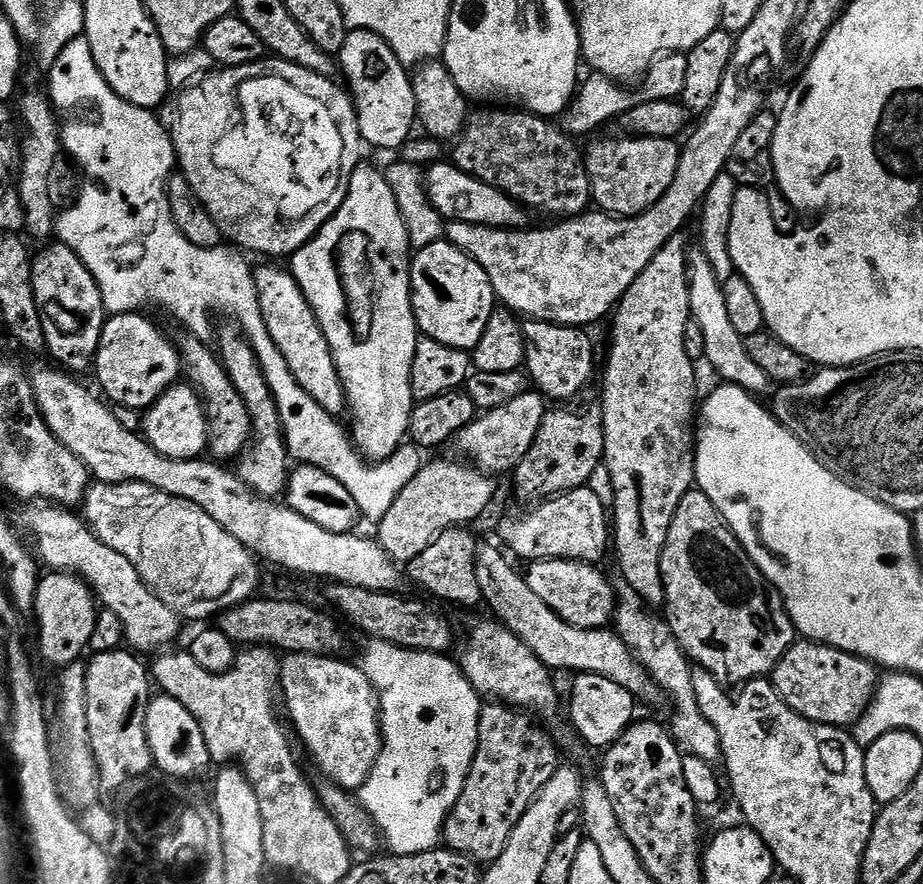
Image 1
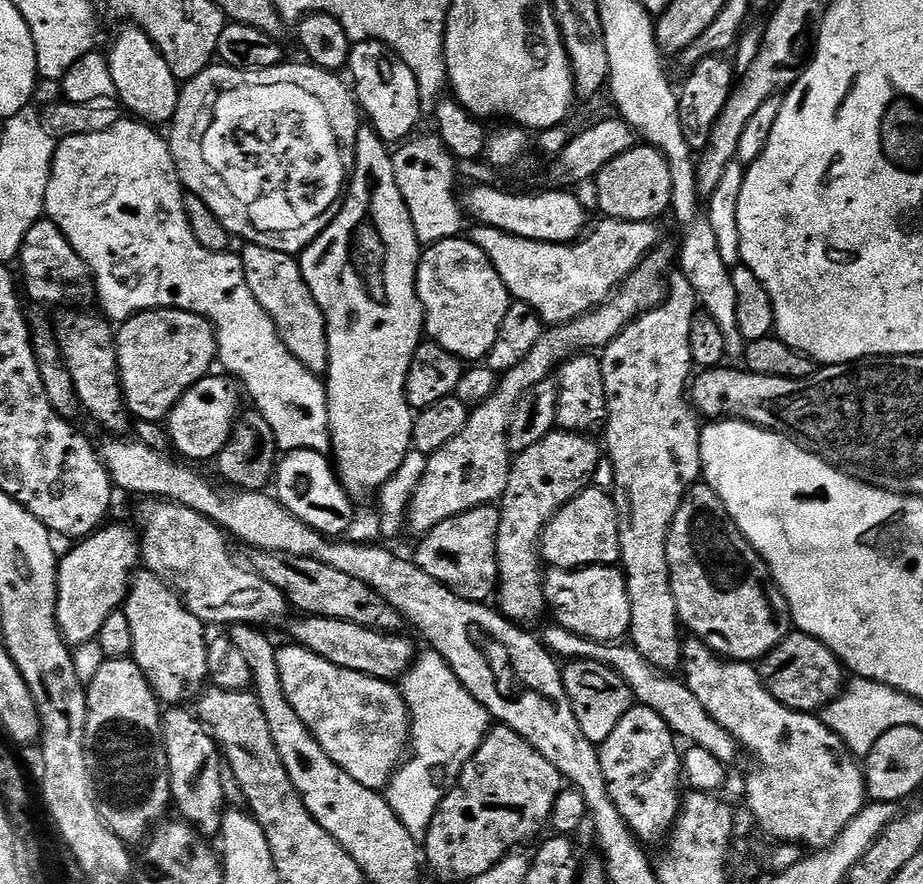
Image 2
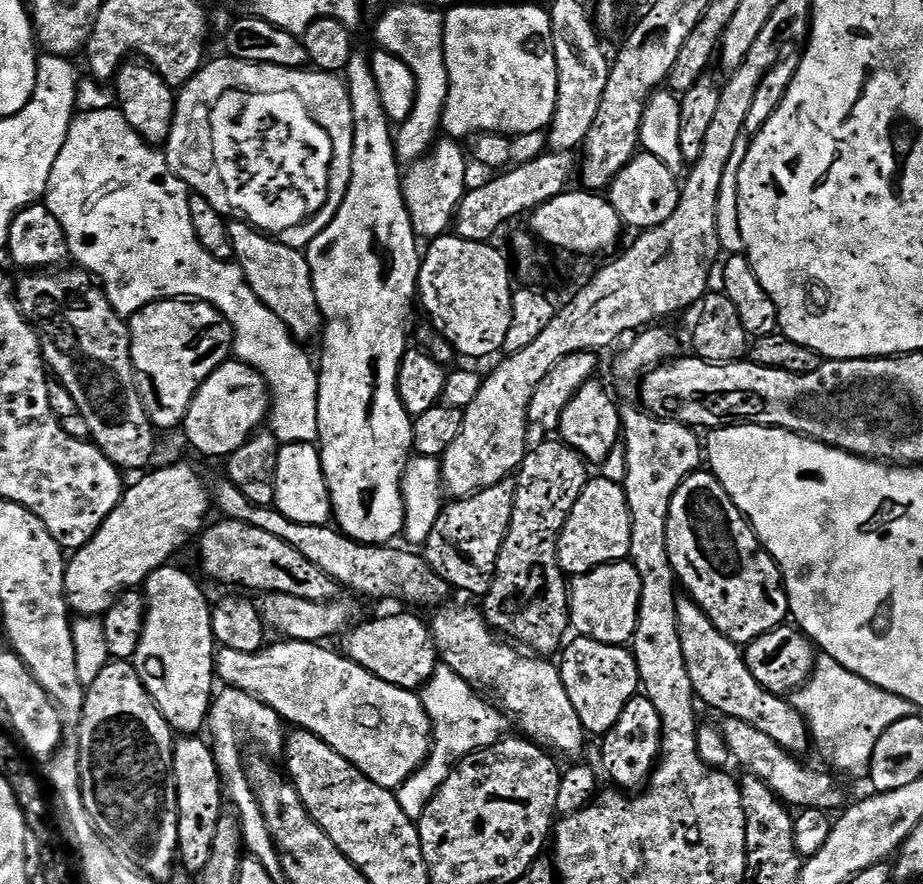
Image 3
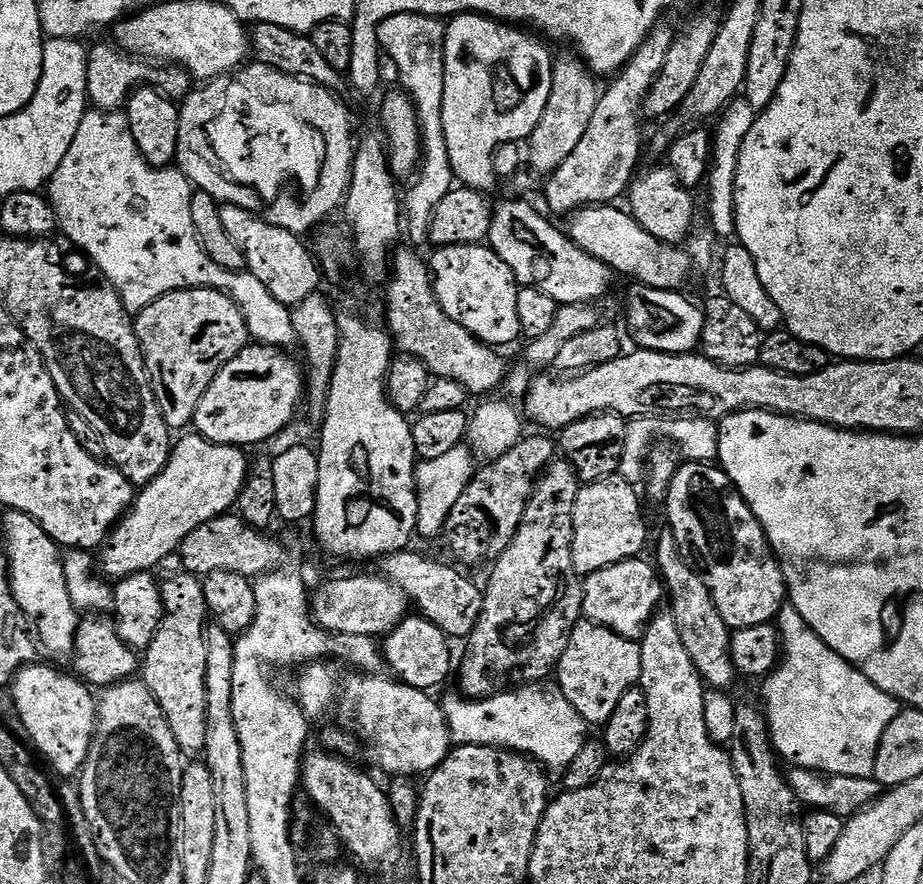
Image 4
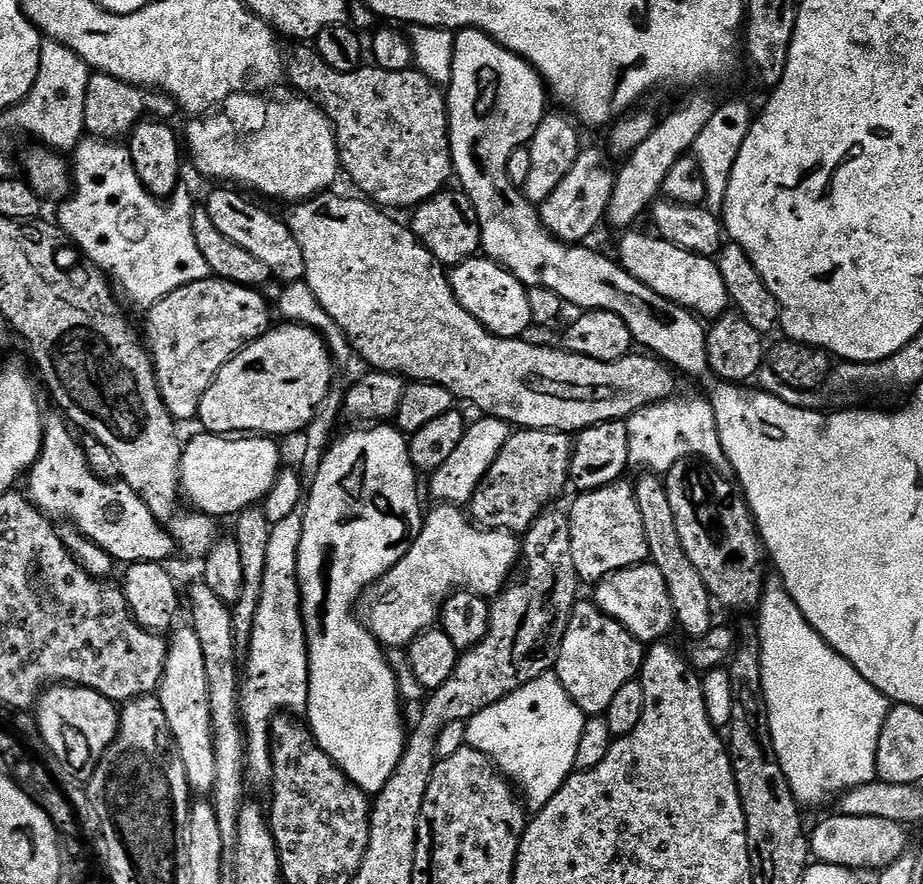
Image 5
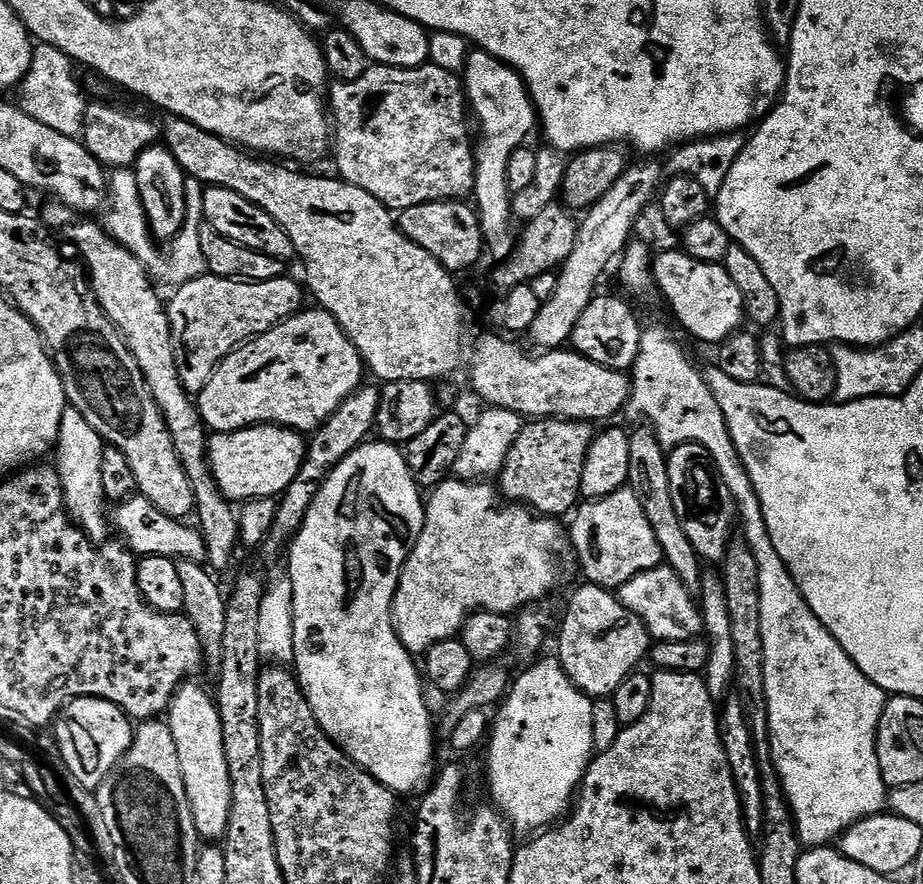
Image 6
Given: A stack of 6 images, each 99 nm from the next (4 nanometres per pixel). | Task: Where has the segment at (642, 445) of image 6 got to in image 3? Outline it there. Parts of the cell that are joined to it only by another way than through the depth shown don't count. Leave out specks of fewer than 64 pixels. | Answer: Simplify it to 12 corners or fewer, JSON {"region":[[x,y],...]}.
{"region":[[691,598],[676,601],[678,642],[701,705],[750,722],[787,752],[808,725],[767,692],[743,651]]}

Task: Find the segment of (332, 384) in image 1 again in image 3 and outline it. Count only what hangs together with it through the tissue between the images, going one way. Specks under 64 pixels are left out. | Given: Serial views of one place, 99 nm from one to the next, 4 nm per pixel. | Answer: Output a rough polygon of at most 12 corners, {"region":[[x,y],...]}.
{"region":[[247,222],[229,223],[253,297],[296,340],[321,335],[312,271]]}

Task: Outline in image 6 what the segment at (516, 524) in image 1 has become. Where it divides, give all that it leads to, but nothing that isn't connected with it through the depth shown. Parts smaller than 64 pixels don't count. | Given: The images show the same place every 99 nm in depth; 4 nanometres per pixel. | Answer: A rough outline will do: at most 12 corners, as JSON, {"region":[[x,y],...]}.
{"region":[[627,486],[575,509],[583,579],[619,590],[664,564]]}

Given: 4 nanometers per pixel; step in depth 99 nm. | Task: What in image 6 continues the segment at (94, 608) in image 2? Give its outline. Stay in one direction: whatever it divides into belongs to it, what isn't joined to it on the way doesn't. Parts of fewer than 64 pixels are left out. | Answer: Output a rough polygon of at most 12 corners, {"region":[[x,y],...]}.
{"region":[[295,428],[208,436],[208,464],[233,502],[279,497],[307,452]]}

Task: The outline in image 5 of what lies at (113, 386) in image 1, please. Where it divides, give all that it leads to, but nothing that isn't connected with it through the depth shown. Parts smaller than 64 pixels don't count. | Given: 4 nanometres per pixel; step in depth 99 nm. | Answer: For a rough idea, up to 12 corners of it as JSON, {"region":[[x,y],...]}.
{"region":[[174,290],[146,344],[173,420],[195,421],[218,370],[273,327],[263,291]]}

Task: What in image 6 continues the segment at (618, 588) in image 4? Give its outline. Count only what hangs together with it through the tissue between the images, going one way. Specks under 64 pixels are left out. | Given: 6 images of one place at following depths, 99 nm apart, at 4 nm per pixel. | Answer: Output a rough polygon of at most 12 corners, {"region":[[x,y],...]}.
{"region":[[670,567],[620,587],[653,641],[694,640],[697,597]]}

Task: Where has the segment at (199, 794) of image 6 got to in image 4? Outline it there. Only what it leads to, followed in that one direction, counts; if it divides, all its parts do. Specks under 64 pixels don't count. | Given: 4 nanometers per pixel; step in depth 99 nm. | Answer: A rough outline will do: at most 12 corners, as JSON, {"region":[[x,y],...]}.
{"region":[[163,581],[142,679],[181,753],[206,746],[203,583]]}

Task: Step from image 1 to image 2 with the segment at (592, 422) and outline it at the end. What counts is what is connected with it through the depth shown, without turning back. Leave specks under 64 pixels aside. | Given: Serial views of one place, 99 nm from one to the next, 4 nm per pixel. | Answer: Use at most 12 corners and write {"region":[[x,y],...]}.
{"region":[[553,430],[513,459],[498,501],[498,611],[546,612],[540,538],[592,484],[583,432]]}

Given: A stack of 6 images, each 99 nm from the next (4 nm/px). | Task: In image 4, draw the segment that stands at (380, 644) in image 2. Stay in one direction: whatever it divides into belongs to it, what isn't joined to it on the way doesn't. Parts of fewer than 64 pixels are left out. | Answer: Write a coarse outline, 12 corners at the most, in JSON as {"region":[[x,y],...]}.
{"region":[[419,614],[382,640],[387,671],[426,693],[453,675],[450,637]]}

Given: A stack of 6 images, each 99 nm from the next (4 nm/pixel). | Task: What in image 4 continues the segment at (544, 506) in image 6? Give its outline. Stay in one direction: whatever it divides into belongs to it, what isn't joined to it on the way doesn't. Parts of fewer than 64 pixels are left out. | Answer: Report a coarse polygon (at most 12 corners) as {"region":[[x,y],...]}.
{"region":[[555,439],[485,463],[442,533],[465,569],[508,549]]}

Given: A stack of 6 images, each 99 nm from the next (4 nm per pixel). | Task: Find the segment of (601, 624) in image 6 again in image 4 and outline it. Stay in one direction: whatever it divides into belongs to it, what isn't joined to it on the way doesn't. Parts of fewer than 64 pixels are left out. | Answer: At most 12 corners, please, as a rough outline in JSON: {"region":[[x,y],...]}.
{"region":[[581,619],[558,691],[590,726],[637,687],[642,650]]}

